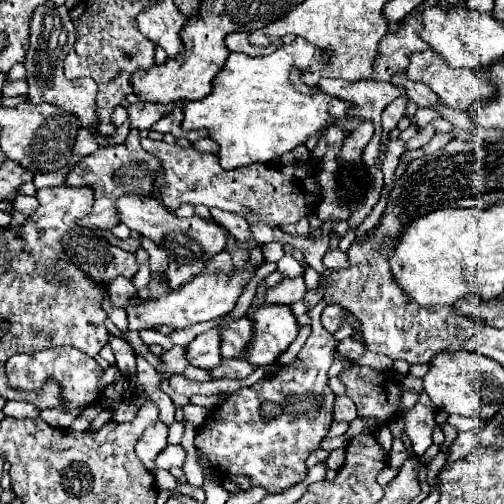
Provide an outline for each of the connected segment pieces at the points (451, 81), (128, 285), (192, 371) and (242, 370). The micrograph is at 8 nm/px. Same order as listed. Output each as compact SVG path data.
M424 50L424 52L416 52L410 56L410 66L408 66L408 74L410 80L418 80L428 84L434 94L438 94L440 102L466 112L468 108L472 108L476 102L484 102L496 96L496 86L492 84L492 80L488 80L488 72L484 72L482 68L470 70L470 68L448 68L448 64L444 64L444 58L436 56L436 52L432 50Z
M116 278L112 284L104 284L104 288L108 290L108 296L112 298L112 302L118 306L118 308L124 308L130 300L136 300L138 294L136 294L136 288L130 280L126 278Z
M190 364L186 367L183 374L184 376L186 376L186 378L192 381L195 380L195 381L203 382L203 381L211 380L210 370L197 368Z
M224 358L216 368L212 368L212 376L214 378L236 378L236 380L244 380L246 376L250 376L256 368L246 360L246 358Z

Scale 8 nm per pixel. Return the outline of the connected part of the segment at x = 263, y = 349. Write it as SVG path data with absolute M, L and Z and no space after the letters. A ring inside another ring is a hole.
M264 304L256 310L252 320L256 338L246 348L246 358L254 366L274 364L300 332L300 324L288 304Z

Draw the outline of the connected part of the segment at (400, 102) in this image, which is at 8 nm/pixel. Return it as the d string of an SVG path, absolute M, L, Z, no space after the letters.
M400 96L396 98L392 104L388 104L388 108L384 110L382 114L382 130L384 132L390 132L398 126L398 122L404 118L406 114L406 106L408 106L408 96Z

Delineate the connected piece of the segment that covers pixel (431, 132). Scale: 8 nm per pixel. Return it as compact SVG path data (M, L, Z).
M428 124L428 126L422 128L422 130L418 130L418 134L406 143L406 151L412 150L412 148L422 148L422 146L426 146L426 144L434 138L435 132L435 128L432 124Z

